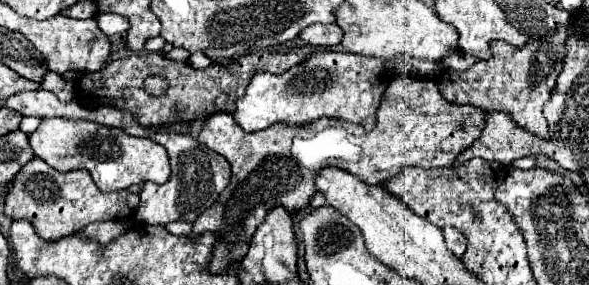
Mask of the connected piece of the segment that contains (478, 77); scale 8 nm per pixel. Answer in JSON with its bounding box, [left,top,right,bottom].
[436,26,570,138]

